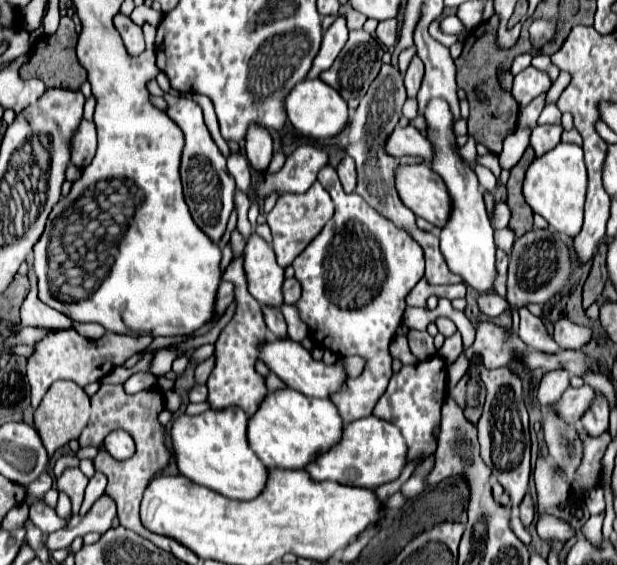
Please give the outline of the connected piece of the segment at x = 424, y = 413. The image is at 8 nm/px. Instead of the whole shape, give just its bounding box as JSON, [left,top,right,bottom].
[373,356,447,462]

